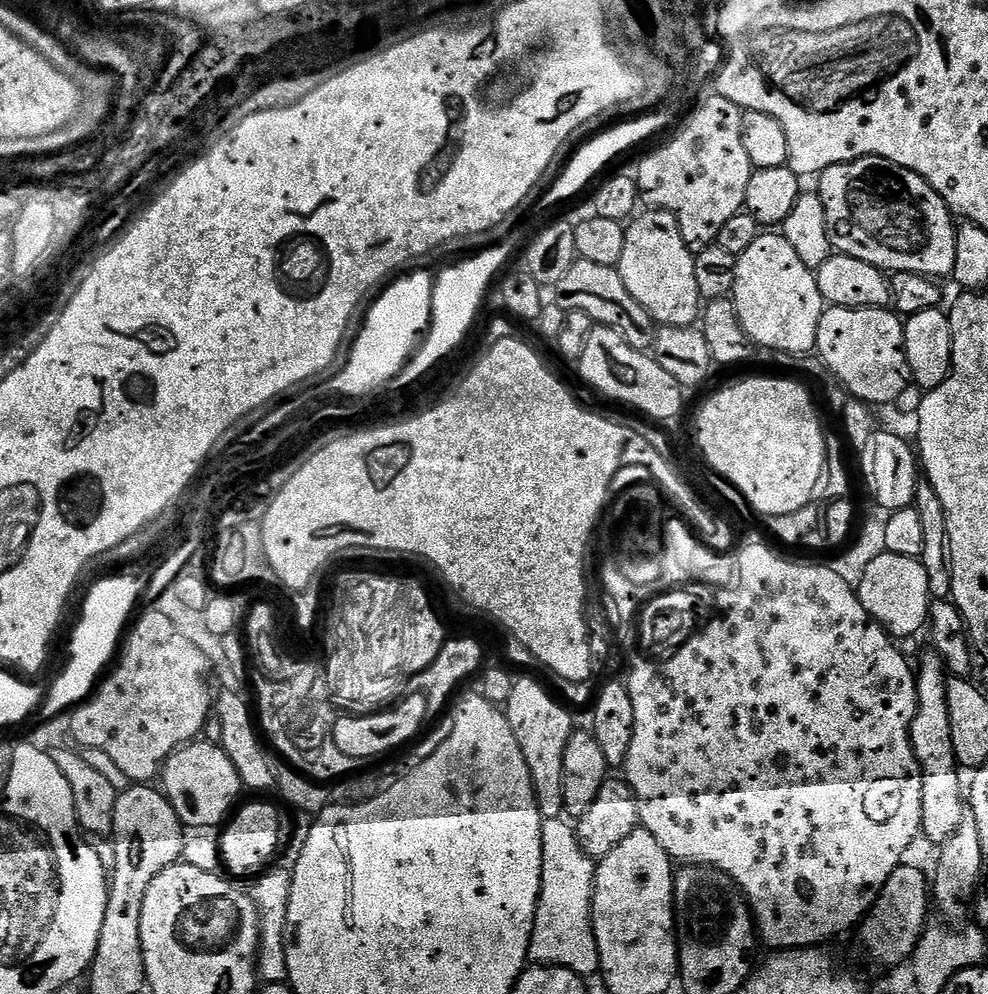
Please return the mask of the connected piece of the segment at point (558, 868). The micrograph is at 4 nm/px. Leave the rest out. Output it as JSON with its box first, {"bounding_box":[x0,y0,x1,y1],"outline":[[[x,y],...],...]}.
{"bounding_box":[528,818,600,978],"outline":[[[548,818],[542,826],[542,886],[528,955],[536,964],[562,966],[588,978],[591,972],[600,972],[600,955],[592,929],[592,887],[597,861],[580,849],[575,827],[567,822],[564,818]]]}

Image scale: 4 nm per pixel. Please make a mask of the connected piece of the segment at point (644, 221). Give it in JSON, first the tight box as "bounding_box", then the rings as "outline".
{"bounding_box":[618,210,702,327],"outline":[[[655,210],[642,212],[624,230],[626,246],[622,246],[618,265],[622,282],[626,290],[630,290],[634,302],[641,304],[657,325],[693,327],[702,315],[698,278],[694,278],[696,257],[686,242],[682,242],[682,230],[678,230],[674,214]]]}

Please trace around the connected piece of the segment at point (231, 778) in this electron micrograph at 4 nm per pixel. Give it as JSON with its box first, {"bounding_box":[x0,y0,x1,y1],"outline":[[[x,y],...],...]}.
{"bounding_box":[162,742,242,830],"outline":[[[207,742],[186,744],[172,753],[164,762],[163,780],[162,791],[170,806],[176,811],[180,823],[192,830],[204,830],[200,828],[212,828],[220,823],[223,825],[237,807],[236,799],[242,793],[240,775],[238,770],[234,770],[234,762],[230,762],[219,744]]]}

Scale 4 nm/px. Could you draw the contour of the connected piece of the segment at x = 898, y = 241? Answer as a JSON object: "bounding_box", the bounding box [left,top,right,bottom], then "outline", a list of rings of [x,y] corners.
{"bounding_box":[818,156,957,278],"outline":[[[863,156],[835,164],[820,173],[818,195],[826,210],[826,230],[839,255],[862,258],[885,273],[913,272],[933,278],[951,277],[954,270],[954,242],[957,225],[946,202],[912,168],[903,168],[881,156]]]}

